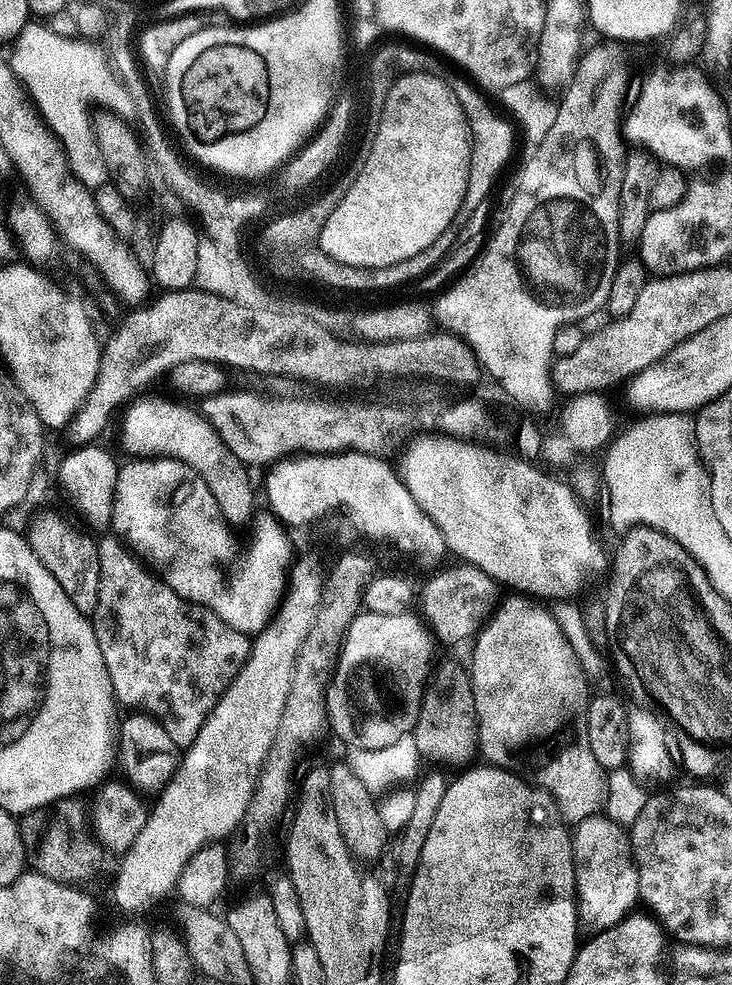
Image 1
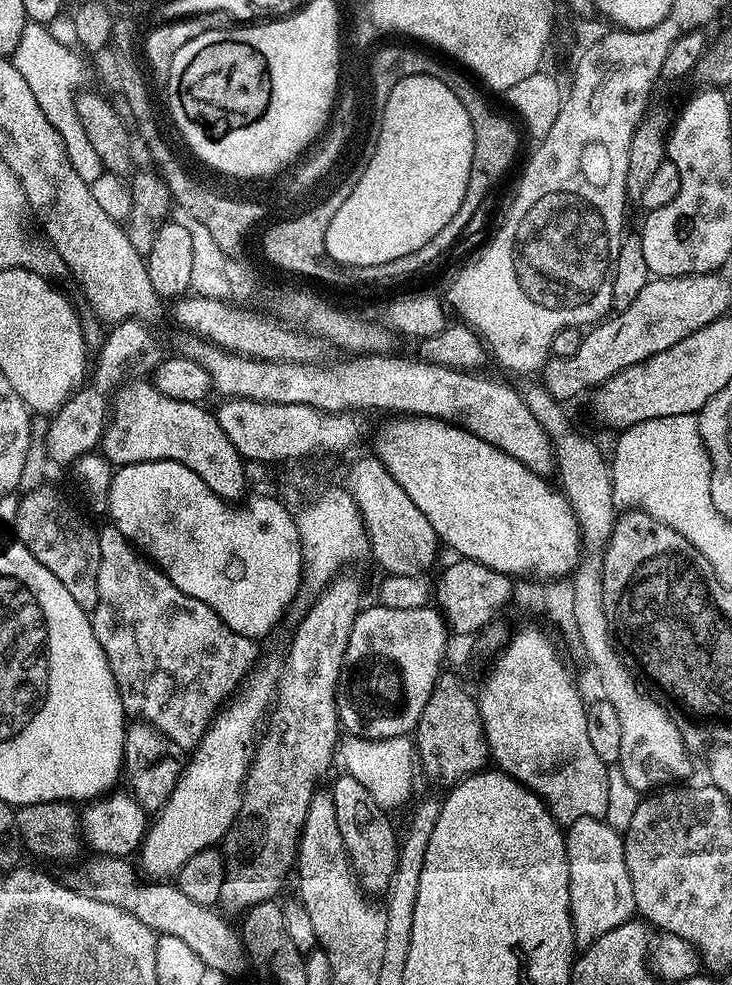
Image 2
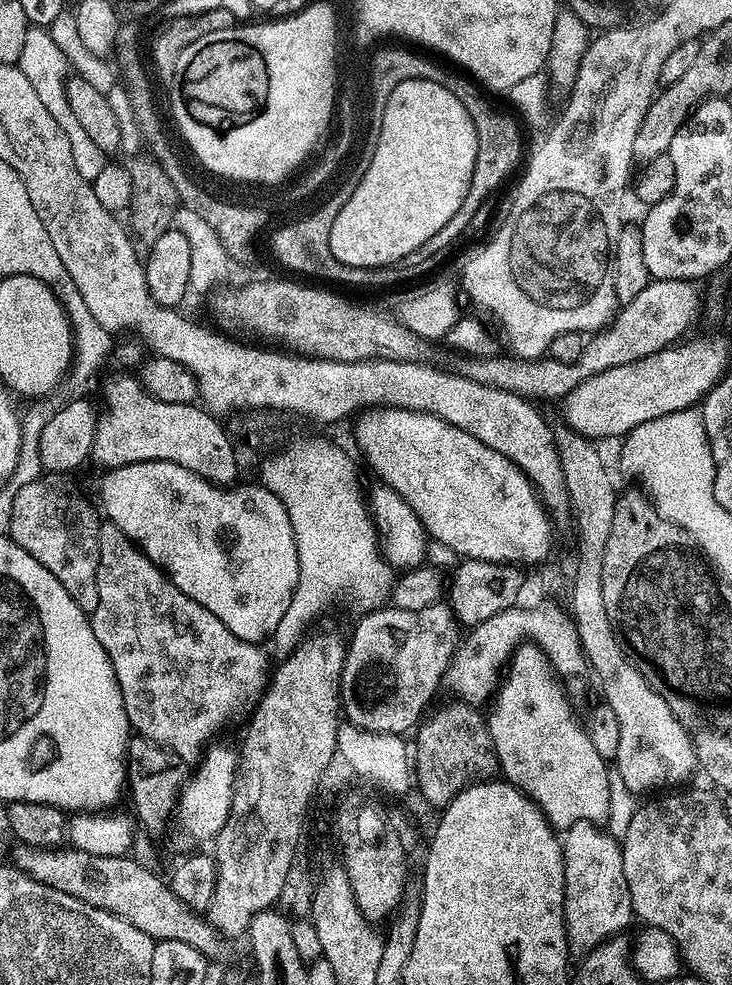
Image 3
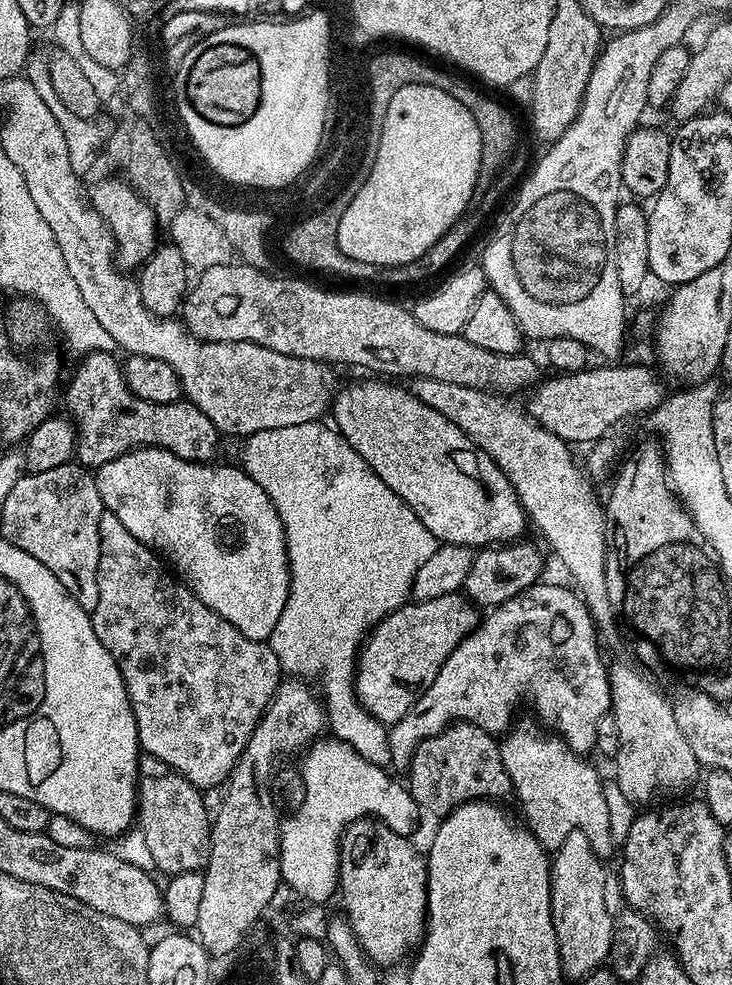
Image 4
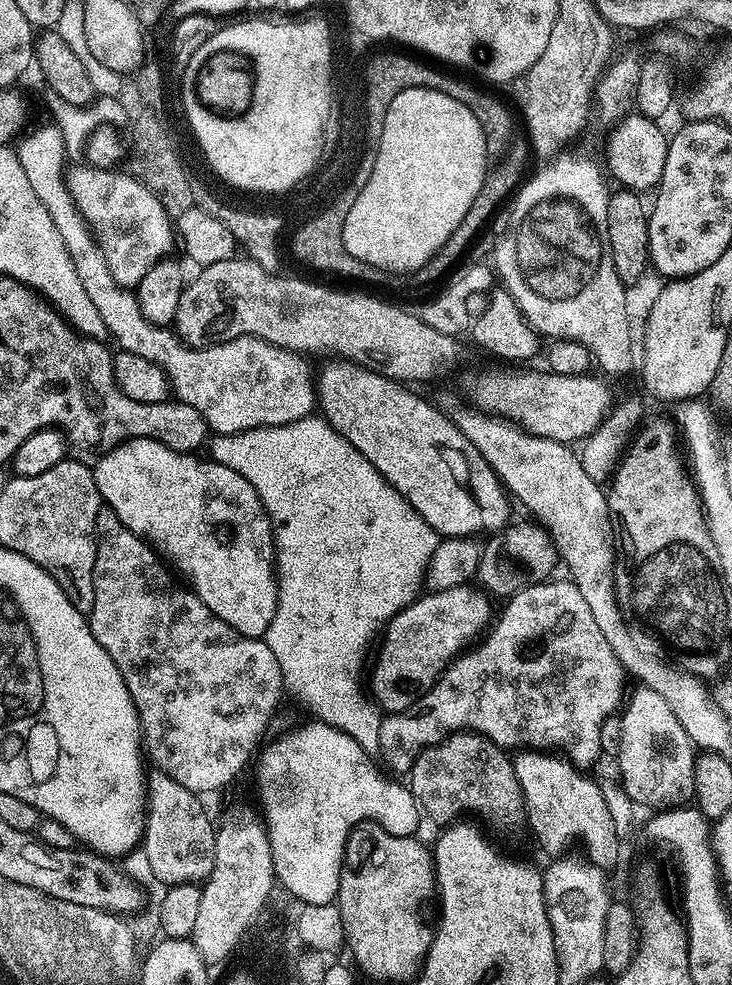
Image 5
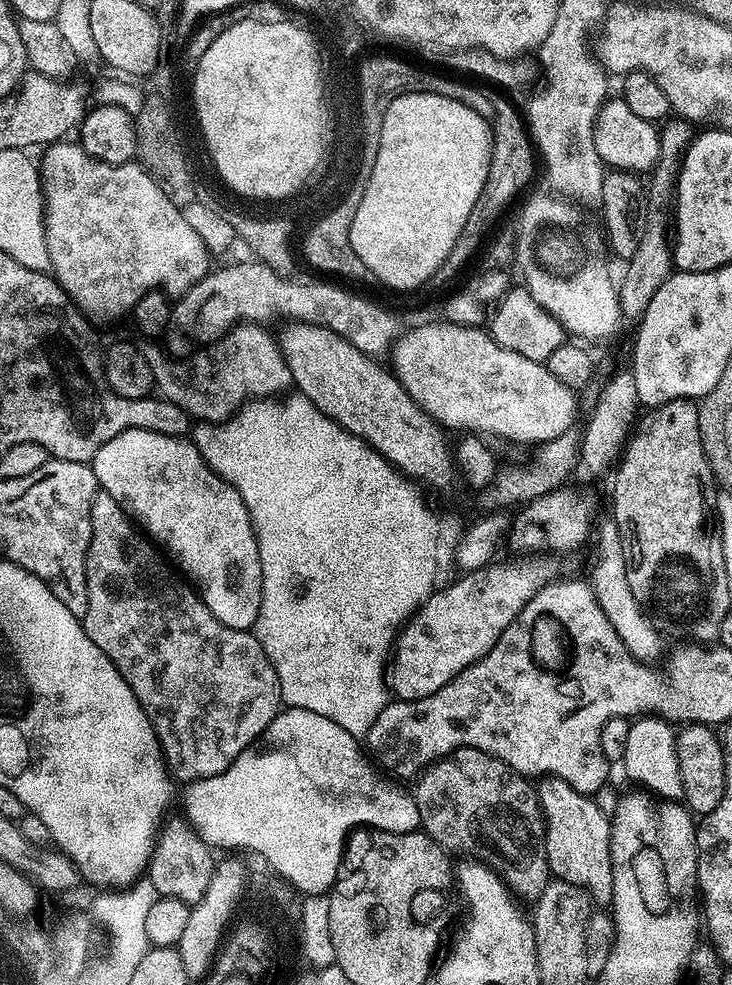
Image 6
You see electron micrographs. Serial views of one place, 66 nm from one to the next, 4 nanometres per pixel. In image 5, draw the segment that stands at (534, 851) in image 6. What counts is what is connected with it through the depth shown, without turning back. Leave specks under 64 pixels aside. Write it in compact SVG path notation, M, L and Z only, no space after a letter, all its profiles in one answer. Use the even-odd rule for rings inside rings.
M456 732L453 736L447 736L440 744L425 748L419 753L410 773L410 787L421 813L427 819L429 816L436 824L443 825L445 822L456 822L461 818L477 816L481 820L479 821L481 825L489 824L496 832L525 831L524 795L518 782L513 757L505 749L499 748L484 736L476 735L475 732Z

